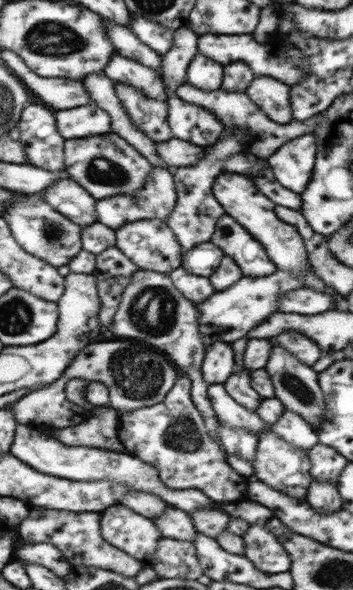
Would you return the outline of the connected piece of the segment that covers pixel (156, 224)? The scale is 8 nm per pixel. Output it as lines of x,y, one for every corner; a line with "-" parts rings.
142,218
125,224
115,230
115,245
142,270
152,270
160,274
169,274
181,267
183,257
182,247
167,225
167,222
159,218
144,220

